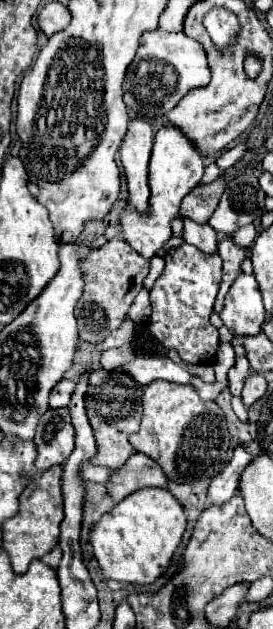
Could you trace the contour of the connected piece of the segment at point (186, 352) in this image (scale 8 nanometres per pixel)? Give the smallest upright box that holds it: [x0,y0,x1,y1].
[145,245,223,363]

